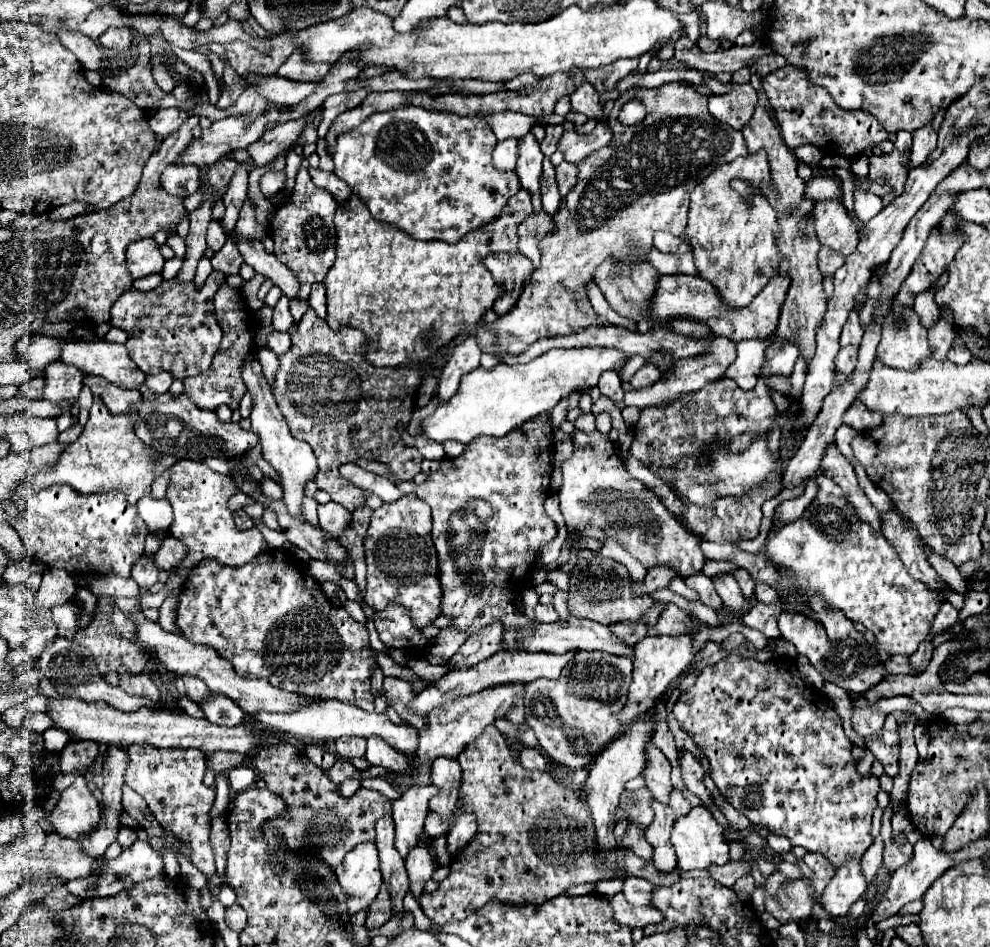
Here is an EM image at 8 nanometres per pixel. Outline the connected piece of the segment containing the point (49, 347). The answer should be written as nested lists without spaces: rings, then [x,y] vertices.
[[[28,336],[16,344],[16,350],[30,368],[44,370],[50,362],[58,360],[58,344],[62,344],[62,340],[54,336]]]

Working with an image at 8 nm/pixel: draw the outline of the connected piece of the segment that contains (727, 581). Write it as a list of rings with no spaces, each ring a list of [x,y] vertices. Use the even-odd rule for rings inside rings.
[[[724,576],[722,580],[714,580],[714,584],[716,584],[716,592],[720,594],[726,608],[742,610],[746,606],[746,598],[742,596],[742,592],[732,576]]]

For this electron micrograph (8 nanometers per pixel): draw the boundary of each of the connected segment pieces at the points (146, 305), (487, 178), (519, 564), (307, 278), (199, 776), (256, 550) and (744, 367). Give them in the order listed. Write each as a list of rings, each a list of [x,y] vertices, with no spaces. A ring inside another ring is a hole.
[[[214,270],[200,290],[194,284],[174,286],[174,280],[162,282],[152,292],[130,288],[114,302],[110,324],[128,332],[128,354],[144,374],[170,372],[174,378],[184,380],[210,368],[212,356],[222,342],[222,328],[214,318],[212,298],[224,278],[222,272]]]
[[[416,106],[376,112],[358,128],[336,138],[334,174],[342,178],[352,192],[366,202],[370,214],[406,230],[418,240],[458,242],[466,232],[496,218],[506,200],[518,192],[516,172],[498,172],[492,166],[492,150],[496,136],[482,116],[456,116]]]
[[[544,412],[510,430],[506,436],[476,436],[462,456],[442,458],[440,468],[432,472],[426,482],[416,486],[414,494],[432,508],[432,540],[438,550],[442,614],[450,620],[452,628],[466,632],[468,636],[478,634],[494,622],[502,622],[504,630],[526,630],[534,622],[524,612],[520,614],[514,600],[522,592],[526,576],[538,564],[540,546],[552,542],[558,534],[558,526],[544,510],[552,474],[552,446],[548,446],[548,442],[552,442],[552,428],[550,414]],[[464,544],[476,544],[478,550],[464,550]]]
[[[300,166],[296,174],[292,198],[288,200],[288,204],[274,210],[274,216],[270,220],[270,236],[274,240],[274,254],[278,256],[282,264],[290,266],[290,270],[298,274],[298,280],[302,282],[302,300],[308,298],[310,286],[314,282],[324,280],[326,272],[336,260],[336,230],[334,230],[336,208],[338,204],[332,198],[332,194],[324,188],[318,188],[312,182],[308,170]]]
[[[133,744],[128,747],[128,766],[124,772],[126,784],[136,790],[148,804],[148,810],[160,822],[164,830],[172,830],[174,836],[190,840],[194,850],[194,858],[190,862],[210,878],[216,872],[214,854],[208,840],[210,822],[208,812],[214,804],[216,790],[206,786],[204,780],[206,772],[206,756],[194,748],[154,748],[149,744]]]
[[[176,460],[170,468],[170,484],[166,490],[166,500],[174,510],[174,522],[168,534],[188,546],[186,556],[178,562],[176,572],[182,580],[190,576],[194,566],[202,558],[214,558],[220,564],[244,566],[258,554],[266,552],[266,540],[258,528],[242,532],[234,524],[234,516],[228,508],[228,500],[236,494],[236,482],[230,476],[210,470],[200,460]]]
[[[742,340],[736,344],[738,356],[724,372],[724,378],[738,382],[742,390],[752,390],[756,386],[756,376],[764,362],[764,340]]]

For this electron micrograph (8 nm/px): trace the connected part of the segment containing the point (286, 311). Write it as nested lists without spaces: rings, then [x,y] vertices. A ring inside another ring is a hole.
[[[282,296],[280,300],[278,300],[278,304],[276,304],[276,308],[274,308],[274,316],[272,316],[272,324],[276,326],[276,330],[280,330],[280,332],[288,332],[290,330],[290,326],[292,326],[292,314],[290,314],[290,308],[288,308],[288,304],[290,304],[290,298],[286,298],[286,296]]]

